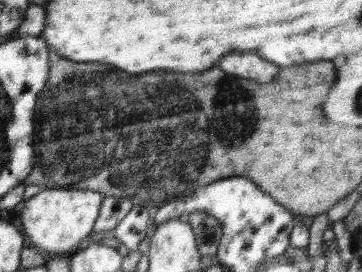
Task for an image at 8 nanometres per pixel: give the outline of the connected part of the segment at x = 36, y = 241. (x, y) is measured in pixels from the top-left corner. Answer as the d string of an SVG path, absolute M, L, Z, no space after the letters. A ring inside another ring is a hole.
M71 188L41 189L40 192L25 201L21 214L24 233L28 235L30 244L40 249L41 252L48 252L51 255L57 255L72 249L84 237L90 237L93 233L93 226L98 217L103 196L99 191L92 190L72 190Z

